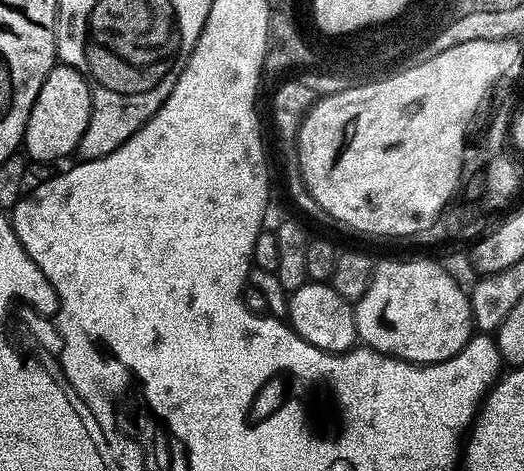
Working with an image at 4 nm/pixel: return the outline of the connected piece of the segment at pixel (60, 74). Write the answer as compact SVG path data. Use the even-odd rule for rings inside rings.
M57 64L46 76L38 96L34 100L34 108L28 117L24 129L23 149L33 162L56 162L67 154L77 153L82 136L90 124L92 115L92 93L88 82L73 66Z

